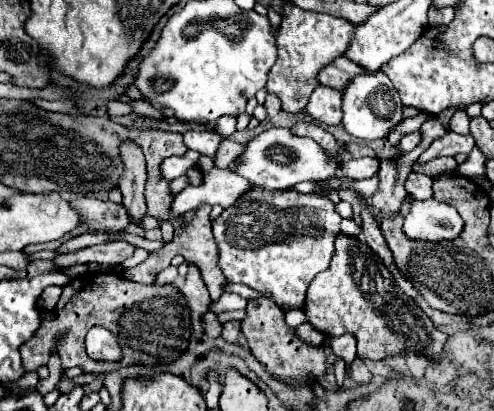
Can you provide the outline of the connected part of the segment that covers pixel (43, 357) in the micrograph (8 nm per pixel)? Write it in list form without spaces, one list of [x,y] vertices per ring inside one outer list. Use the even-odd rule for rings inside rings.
[[[84,274],[84,278],[74,278],[62,288],[62,296],[56,304],[56,316],[52,320],[44,320],[42,328],[34,338],[22,344],[20,352],[26,370],[38,370],[48,362],[52,348],[58,348],[62,368],[80,366],[84,368],[84,374],[108,374],[132,364],[158,366],[176,362],[186,352],[190,336],[190,308],[184,294],[174,284],[146,286],[128,282],[120,274]],[[92,326],[116,330],[124,354],[120,362],[92,362],[88,358],[84,336]],[[58,336],[62,336],[60,344],[56,344]]]

